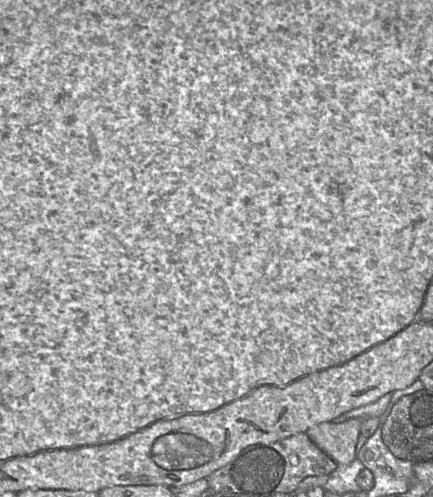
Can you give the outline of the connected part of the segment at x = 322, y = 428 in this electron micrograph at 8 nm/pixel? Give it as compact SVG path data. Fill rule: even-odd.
M353 418L342 423L322 422L305 433L337 464L350 464L357 458L356 444L366 418Z

